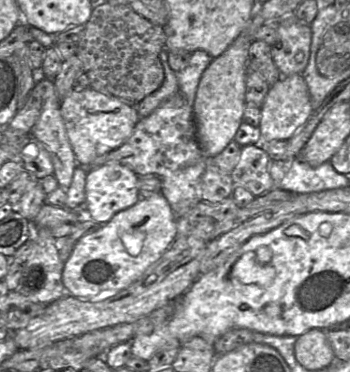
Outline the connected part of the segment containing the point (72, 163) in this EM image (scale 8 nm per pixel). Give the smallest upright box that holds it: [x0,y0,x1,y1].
[31,78,78,188]

